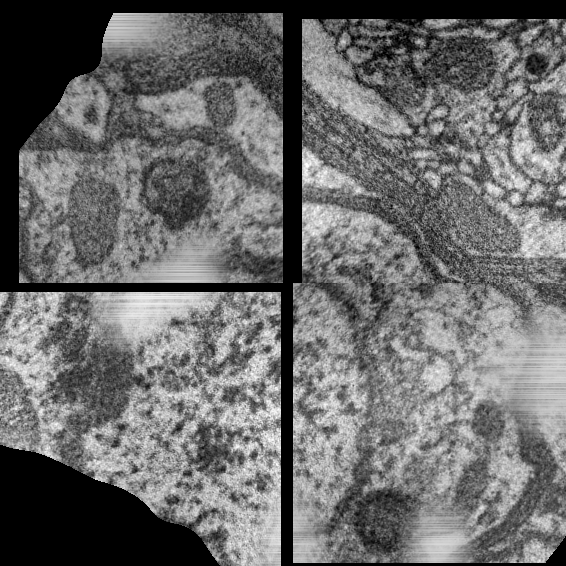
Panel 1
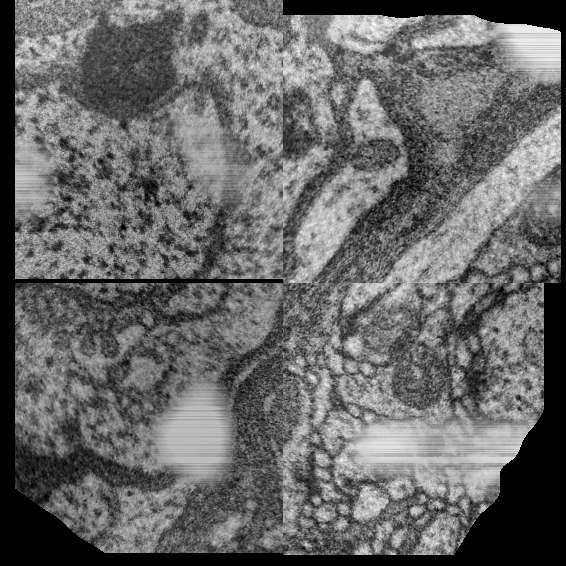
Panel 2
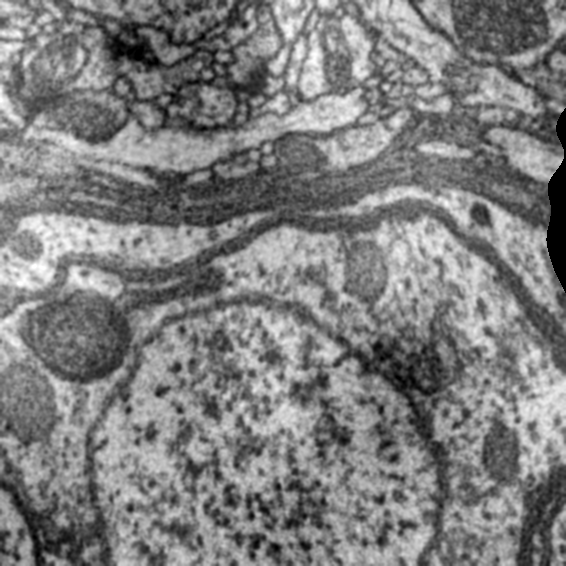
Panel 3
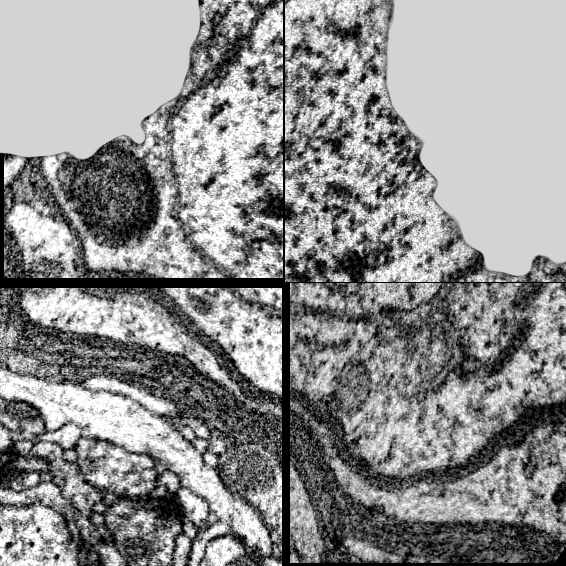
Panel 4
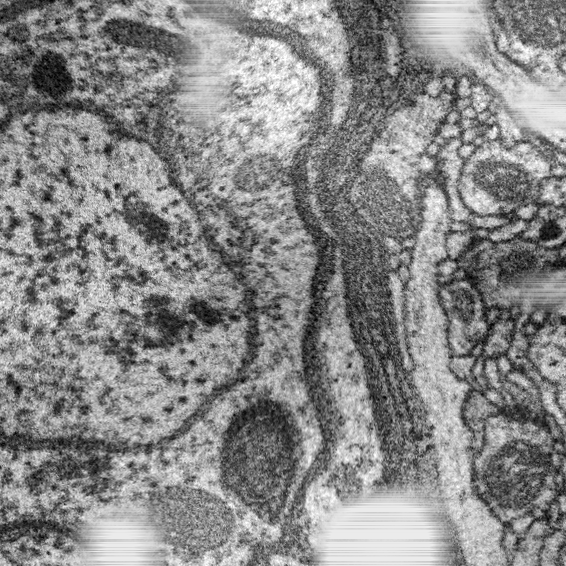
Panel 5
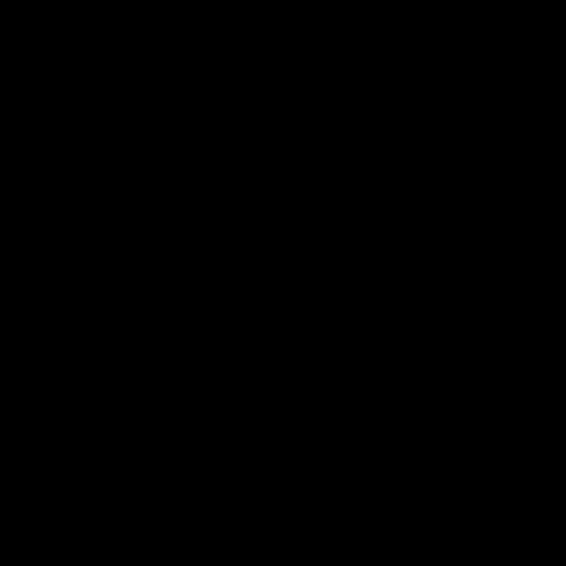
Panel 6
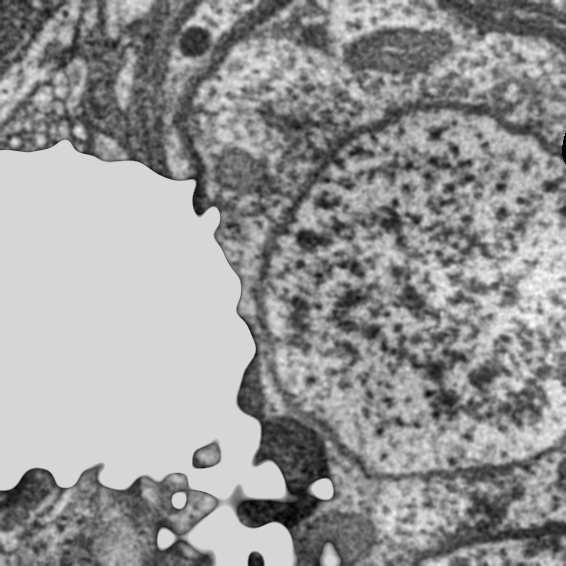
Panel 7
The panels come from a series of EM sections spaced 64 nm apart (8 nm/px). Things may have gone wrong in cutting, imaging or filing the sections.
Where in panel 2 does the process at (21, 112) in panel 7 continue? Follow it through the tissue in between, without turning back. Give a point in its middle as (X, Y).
(372, 499)

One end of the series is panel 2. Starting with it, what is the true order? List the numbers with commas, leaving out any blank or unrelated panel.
2, 1, 5, 4, 3, 7

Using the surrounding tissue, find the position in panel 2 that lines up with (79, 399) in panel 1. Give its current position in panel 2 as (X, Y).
(101, 60)

